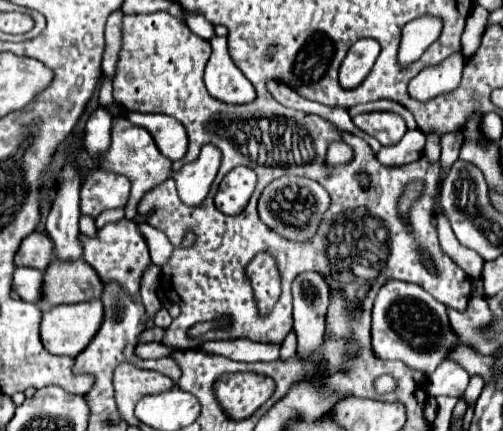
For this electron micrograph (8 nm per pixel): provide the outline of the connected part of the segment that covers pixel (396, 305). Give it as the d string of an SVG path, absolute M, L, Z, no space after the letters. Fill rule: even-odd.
M391 279L379 289L373 305L371 343L379 359L399 359L423 375L431 375L435 367L445 361L457 339L451 333L443 303L435 301L423 287L415 283Z

